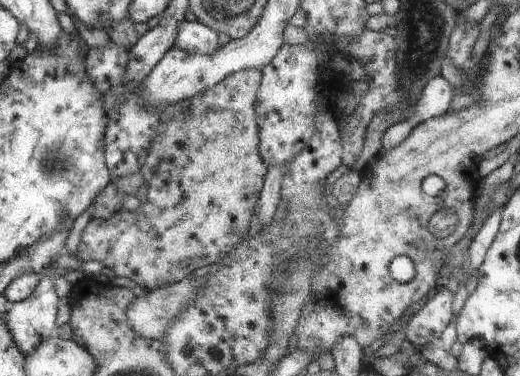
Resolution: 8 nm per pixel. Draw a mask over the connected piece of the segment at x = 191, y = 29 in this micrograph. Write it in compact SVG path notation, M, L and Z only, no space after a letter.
M187 21L179 24L177 40L174 46L189 54L209 55L215 54L220 48L218 33L212 27L205 26L199 21Z

